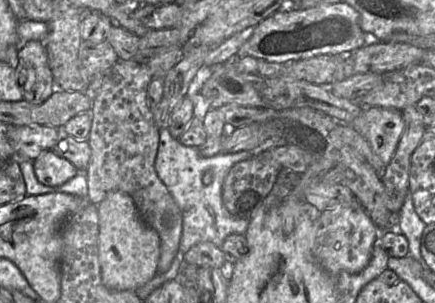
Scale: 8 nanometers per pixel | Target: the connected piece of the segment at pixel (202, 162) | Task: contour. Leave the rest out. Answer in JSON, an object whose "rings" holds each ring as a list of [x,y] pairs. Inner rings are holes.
{"rings":[[[159,129],[159,145],[154,167],[182,213],[180,254],[203,242],[211,242],[220,248],[230,234],[245,234],[249,220],[235,217],[228,212],[222,201],[222,188],[233,165],[250,159],[258,153],[259,149],[253,149],[236,153],[220,152],[212,157],[203,157],[197,148],[181,144],[168,129]],[[207,171],[212,172],[213,180],[211,184],[204,185],[202,176]]]}

